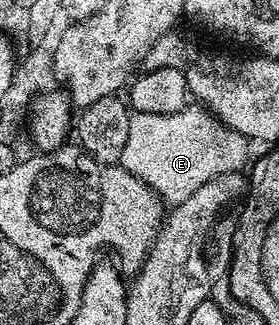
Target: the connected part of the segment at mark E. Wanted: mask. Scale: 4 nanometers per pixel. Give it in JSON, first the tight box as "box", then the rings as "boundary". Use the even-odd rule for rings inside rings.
{"box":[121,106,252,206],"boundary":[[[185,106],[176,113],[134,112],[128,122],[128,143],[124,146],[121,167],[144,181],[170,206],[184,202],[208,178],[225,172],[242,172],[252,160],[252,142],[248,137],[230,131],[205,108],[193,107]]]}

